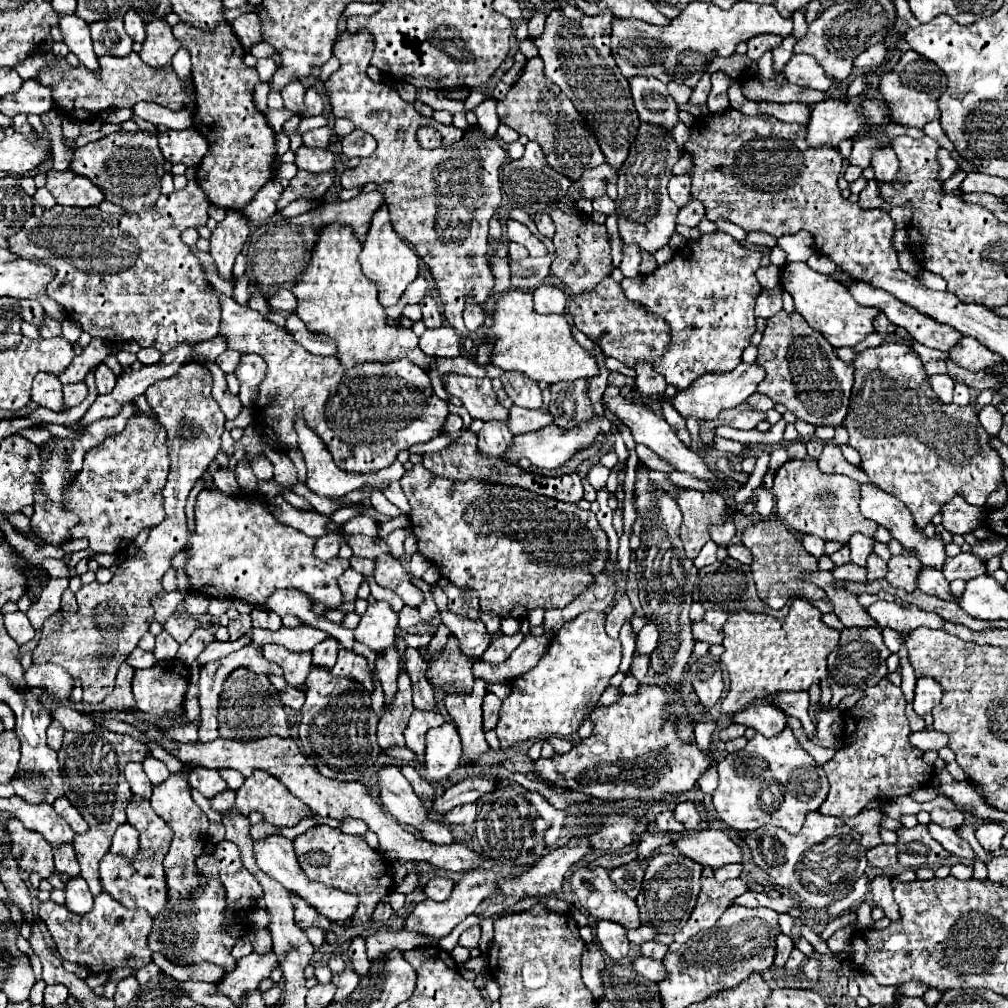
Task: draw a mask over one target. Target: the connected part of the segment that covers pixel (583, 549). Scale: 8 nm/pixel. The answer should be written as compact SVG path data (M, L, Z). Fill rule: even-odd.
M421 464L405 472L401 488L411 504L409 518L417 538L417 552L431 560L439 574L447 576L455 586L461 580L463 586L477 590L483 612L493 610L503 618L513 616L523 620L535 608L565 608L593 582L593 576L603 570L607 560L607 534L601 530L595 514L581 510L577 504L491 482L449 482Z

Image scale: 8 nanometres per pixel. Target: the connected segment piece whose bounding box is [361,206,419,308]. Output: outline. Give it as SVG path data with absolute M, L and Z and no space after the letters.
M381 206L373 214L373 222L371 222L367 240L363 242L363 250L361 250L361 268L363 268L363 274L379 286L379 302L385 308L397 304L397 300L401 298L405 288L417 278L419 258L393 230L387 206Z

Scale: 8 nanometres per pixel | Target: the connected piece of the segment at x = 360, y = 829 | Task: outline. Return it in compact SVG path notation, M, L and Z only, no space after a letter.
M347 818L347 820L341 820L341 832L345 832L345 834L365 836L365 832L367 832L367 824L365 824L365 822L361 822L361 820Z

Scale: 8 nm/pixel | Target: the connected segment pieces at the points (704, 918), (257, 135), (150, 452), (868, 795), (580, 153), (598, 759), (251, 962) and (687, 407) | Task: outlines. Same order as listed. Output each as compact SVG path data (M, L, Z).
M705 868L701 876L701 894L697 898L697 906L687 920L687 924L675 934L675 942L687 942L691 936L695 936L701 930L713 928L721 914L733 904L733 898L745 894L749 886L737 878L727 882L717 882L713 876L713 868Z
M179 22L173 26L173 34L191 52L197 92L193 126L209 140L209 152L197 168L197 182L211 204L241 210L273 178L275 132L253 104L253 88L261 82L259 74L243 64L243 46L229 24L217 26L217 30L197 30Z
M139 412L135 418L129 418L125 430L121 434L109 436L105 442L101 442L99 446L91 448L85 454L83 470L75 476L73 484L67 488L65 506L81 518L81 524L71 530L71 540L87 538L91 550L115 554L115 552L127 548L143 528L157 526L165 518L161 492L167 482L169 466L171 466L171 462L169 462L169 454L167 454L167 434L165 434L165 428L161 426L161 422L157 422L157 416L153 416L153 414L147 416L147 414Z
M883 678L877 686L863 692L863 698L843 712L843 748L823 764L831 790L819 812L849 820L857 816L869 800L907 796L913 790L931 784L935 768L923 762L923 752L909 742L909 720L905 716L905 698L899 686Z
M531 58L525 64L523 76L515 82L505 96L505 100L497 102L499 122L513 128L519 134L525 134L529 140L537 142L553 170L559 174L577 180L589 168L597 168L605 162L603 152L595 140L595 136L585 128L581 114L575 110L573 102L561 92L557 84L553 84L543 74L541 58Z
M647 686L641 688L635 696L621 696L619 702L611 706L599 706L591 714L591 722L595 724L593 734L583 740L579 746L575 746L569 754L553 756L553 758L539 758L533 764L533 774L537 774L543 782L553 782L567 790L579 790L583 794L601 798L601 800L621 800L621 798L659 798L665 792L679 794L691 790L699 776L711 766L709 760L703 756L703 752L697 748L697 744L683 744L677 738L677 732L673 728L671 720L665 720L671 716L671 704L665 698L665 692L661 686Z
M251 952L249 956L241 958L237 962L237 968L233 972L225 974L225 978L217 984L217 988L221 994L231 998L239 1006L241 996L247 990L255 990L259 986L259 982L269 978L269 974L277 966L279 966L279 962L277 962L277 956L273 952L267 952L267 954Z
M741 362L735 370L725 374L705 374L693 382L689 390L679 392L675 398L669 398L673 408L683 416L695 416L695 418L717 418L717 414L725 408L733 408L743 404L755 390L757 384L765 380L765 370L759 364L745 364Z

